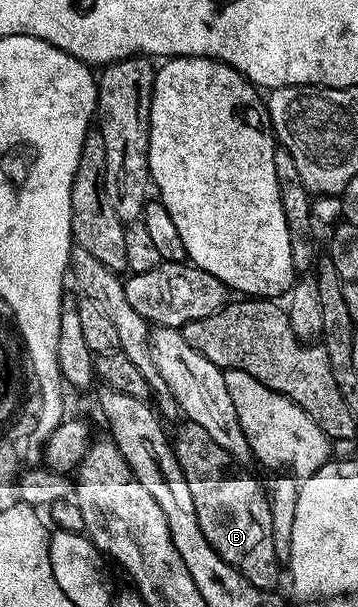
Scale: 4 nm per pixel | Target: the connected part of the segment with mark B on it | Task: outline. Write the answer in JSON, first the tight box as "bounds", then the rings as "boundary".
{"bounds":[173,421,281,591],"boundary":[[[189,421],[182,425],[173,434],[173,445],[181,472],[185,472],[189,493],[193,495],[197,524],[201,524],[201,532],[205,532],[205,540],[209,540],[213,552],[217,552],[225,564],[237,568],[253,588],[274,591],[281,563],[275,554],[271,504],[264,483],[262,486],[249,471],[243,470],[247,468],[229,456],[205,428]]]}

